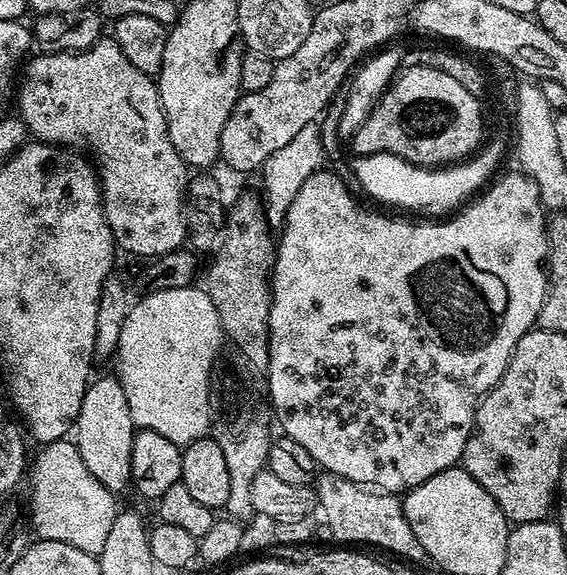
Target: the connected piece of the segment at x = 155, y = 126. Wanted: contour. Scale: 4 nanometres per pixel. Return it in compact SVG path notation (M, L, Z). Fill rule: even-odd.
M107 36L74 54L39 52L33 58L26 63L21 74L23 87L17 90L17 117L26 133L32 139L52 146L82 148L88 155L95 154L93 162L103 194L105 220L113 232L116 247L122 253L124 250L142 260L152 260L180 249L189 238L187 221L183 218L189 167L181 160L177 148L173 148L173 140L169 140L167 117L156 79L141 72L141 68L133 68L133 64L125 60L125 52L121 52L116 42Z

